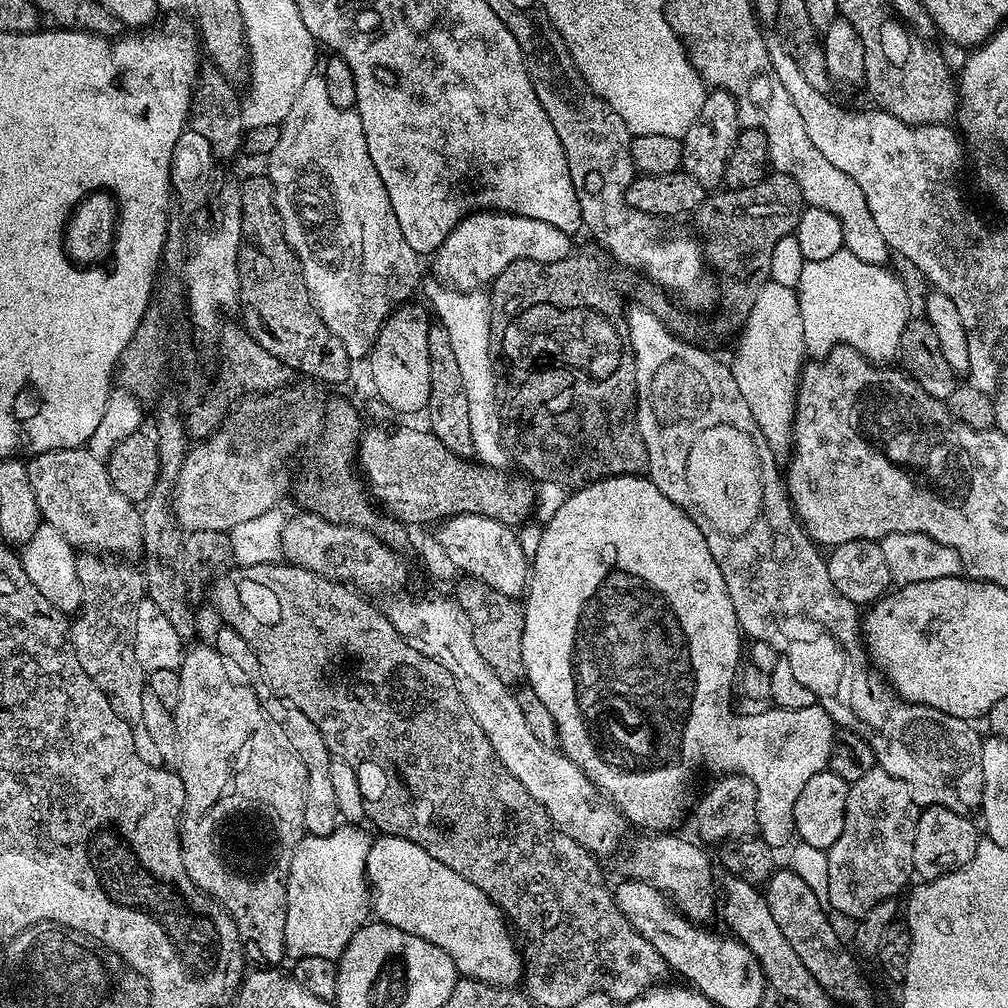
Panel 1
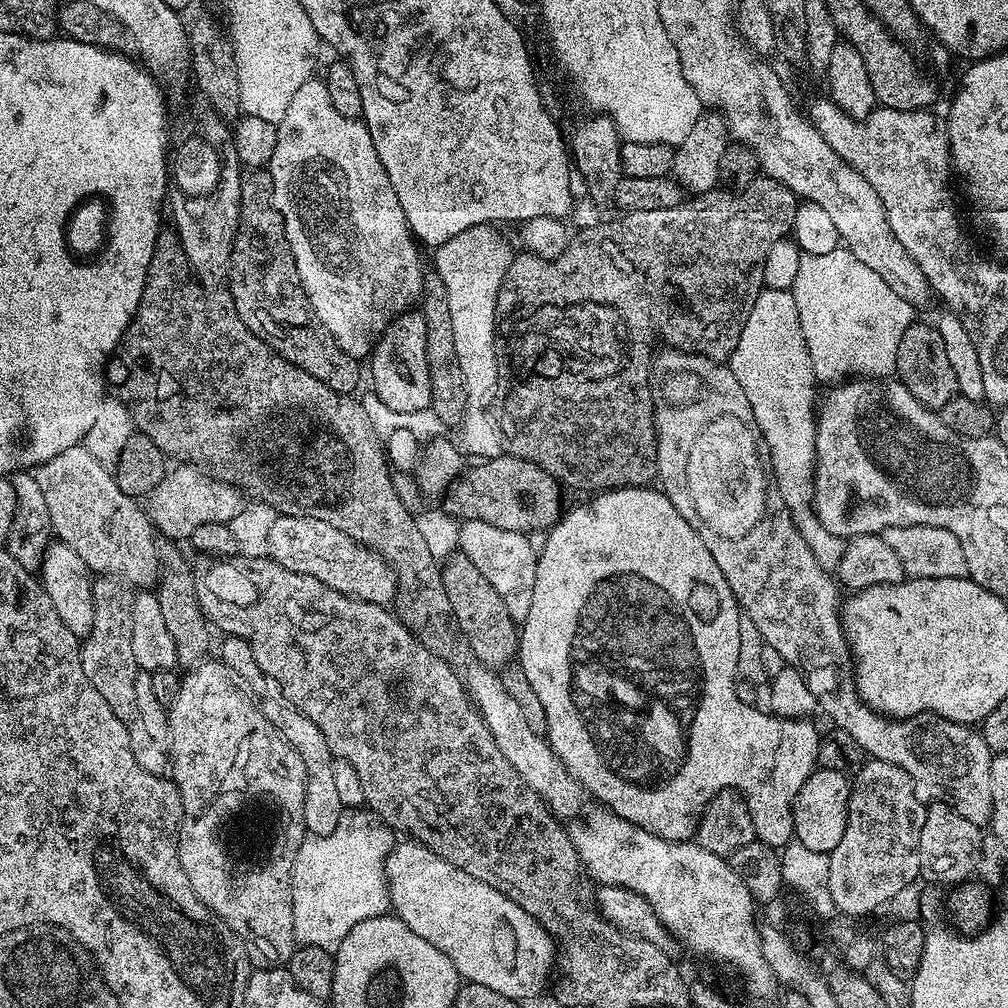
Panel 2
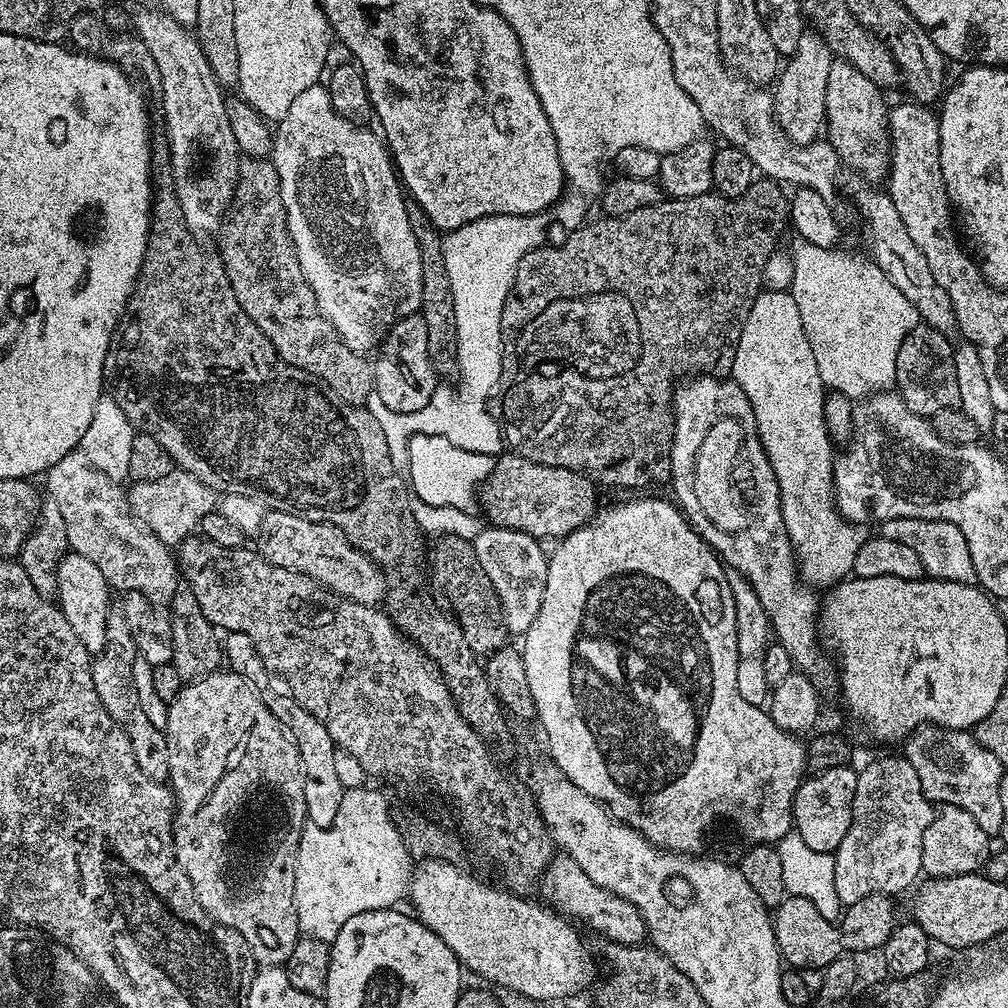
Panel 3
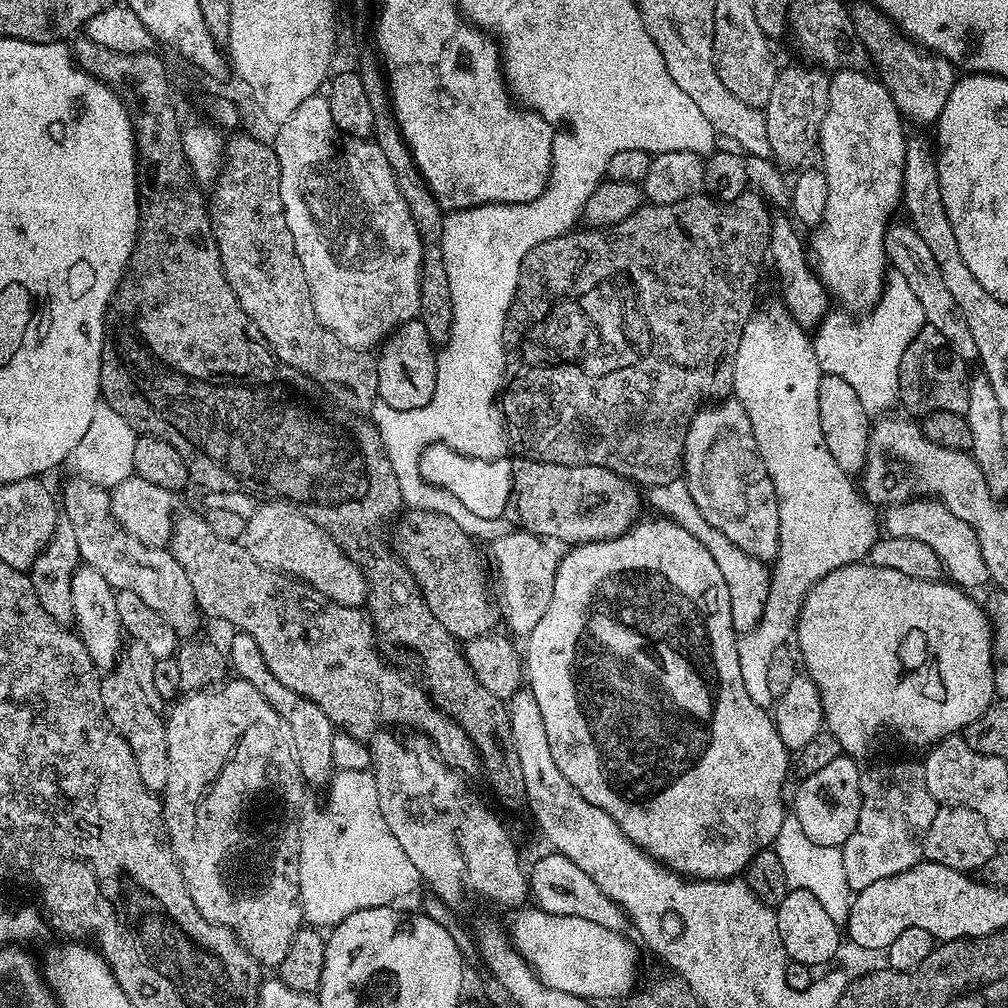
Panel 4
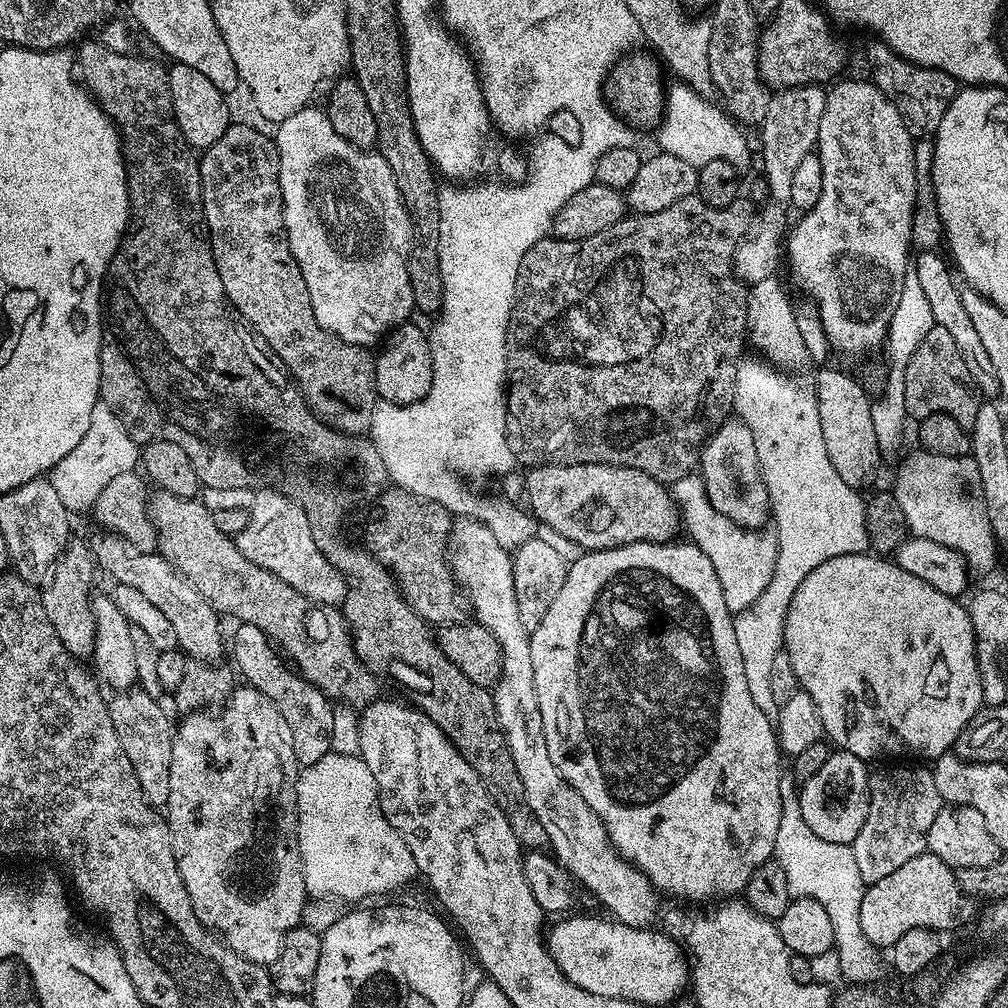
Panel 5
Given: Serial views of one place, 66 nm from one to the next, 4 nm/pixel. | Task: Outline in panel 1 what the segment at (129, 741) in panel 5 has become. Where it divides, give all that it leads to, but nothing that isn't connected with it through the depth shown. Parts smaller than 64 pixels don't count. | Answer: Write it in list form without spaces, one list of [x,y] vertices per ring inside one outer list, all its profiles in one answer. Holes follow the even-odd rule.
[[[84,552],[77,555],[78,582],[82,586],[80,611],[75,613],[70,624],[72,649],[76,652],[82,670],[90,674],[94,686],[106,694],[114,714],[130,726],[134,734],[134,746],[138,758],[155,768],[165,763],[158,754],[156,744],[151,740],[142,723],[142,694],[146,690],[146,674],[134,658],[132,645],[132,619],[140,600],[146,596],[146,577],[139,567],[120,558],[109,558],[104,554]]]

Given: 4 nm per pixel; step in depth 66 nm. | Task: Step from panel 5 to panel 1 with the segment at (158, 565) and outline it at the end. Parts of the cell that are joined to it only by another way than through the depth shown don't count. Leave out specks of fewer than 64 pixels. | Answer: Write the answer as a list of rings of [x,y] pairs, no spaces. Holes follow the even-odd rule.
[[[87,447],[83,448],[59,448],[58,450],[50,450],[49,452],[38,452],[27,461],[28,478],[30,486],[34,490],[34,498],[38,502],[38,510],[40,511],[43,523],[54,526],[54,530],[58,530],[69,542],[73,548],[84,552],[94,552],[97,554],[107,554],[112,558],[132,558],[132,555],[139,553],[143,549],[142,542],[142,518],[140,517],[140,508],[135,503],[126,498],[122,498],[122,494],[118,494],[118,490],[114,490],[114,482],[110,482],[110,474],[108,473],[107,463],[101,457],[95,456],[93,452],[88,451]]]

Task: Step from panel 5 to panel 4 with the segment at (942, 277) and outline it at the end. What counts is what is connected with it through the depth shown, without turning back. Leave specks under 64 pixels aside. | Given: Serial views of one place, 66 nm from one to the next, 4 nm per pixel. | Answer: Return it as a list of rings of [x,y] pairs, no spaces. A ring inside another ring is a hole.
[[[889,223],[884,243],[891,267],[905,277],[910,288],[914,290],[915,297],[922,304],[927,327],[938,330],[938,334],[945,336],[954,351],[966,362],[975,361],[977,355],[974,334],[970,334],[970,326],[966,326],[966,318],[962,318],[962,310],[958,310],[958,302],[954,302],[946,282],[942,282],[942,270],[938,270],[938,262],[934,262],[934,254],[930,254],[930,246],[922,242],[922,238],[911,223],[896,223]]]

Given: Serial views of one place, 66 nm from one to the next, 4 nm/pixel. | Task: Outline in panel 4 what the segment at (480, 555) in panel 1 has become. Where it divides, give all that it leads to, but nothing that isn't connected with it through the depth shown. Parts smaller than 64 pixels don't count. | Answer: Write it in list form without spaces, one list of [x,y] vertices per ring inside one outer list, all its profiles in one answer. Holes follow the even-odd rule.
[[[515,530],[516,532],[508,532],[505,536],[500,536],[492,544],[492,560],[496,563],[496,576],[494,572],[494,580],[500,583],[500,596],[504,599],[504,612],[502,608],[502,614],[508,618],[509,628],[520,638],[526,638],[534,630],[534,626],[538,626],[539,620],[542,619],[542,614],[546,614],[546,606],[550,606],[550,597],[554,594],[554,578],[556,577],[556,565],[558,558],[554,554],[550,554],[550,550],[546,550],[543,539],[539,536],[535,536],[533,532],[526,532],[523,530]]]

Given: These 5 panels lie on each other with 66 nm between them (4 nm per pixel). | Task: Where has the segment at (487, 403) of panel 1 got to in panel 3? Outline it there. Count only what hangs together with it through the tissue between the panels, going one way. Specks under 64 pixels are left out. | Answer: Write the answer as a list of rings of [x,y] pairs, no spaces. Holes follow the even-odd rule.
[[[544,214],[534,216],[487,216],[478,218],[458,230],[447,233],[443,237],[444,257],[446,258],[446,274],[450,274],[450,290],[454,294],[454,318],[458,334],[458,380],[464,385],[457,392],[451,392],[444,386],[437,387],[436,393],[426,406],[417,412],[405,412],[399,417],[399,427],[403,430],[434,430],[438,435],[445,436],[462,450],[476,451],[478,454],[499,457],[505,451],[506,441],[502,424],[488,413],[488,395],[495,384],[501,383],[502,354],[504,343],[500,337],[502,326],[502,310],[506,298],[512,289],[514,278],[518,274],[518,262],[526,258],[530,250],[541,247],[545,243],[549,217]]]

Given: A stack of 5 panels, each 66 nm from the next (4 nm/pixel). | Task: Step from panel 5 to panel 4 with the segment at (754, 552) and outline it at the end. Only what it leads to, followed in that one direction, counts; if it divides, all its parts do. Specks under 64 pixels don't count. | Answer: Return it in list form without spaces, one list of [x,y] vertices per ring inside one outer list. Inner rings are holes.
[[[684,479],[647,489],[646,500],[660,511],[657,513],[661,517],[682,526],[682,530],[690,530],[690,534],[694,534],[694,538],[698,538],[698,542],[702,542],[702,546],[710,550],[710,558],[718,562],[718,570],[722,570],[722,578],[726,578],[726,586],[730,590],[730,618],[734,622],[737,633],[749,632],[762,618],[762,610],[766,610],[770,572],[765,561],[758,560],[755,556],[743,552],[738,546],[734,546],[730,538],[726,538],[718,529],[710,526],[706,518],[702,518],[698,506],[694,506],[694,498],[690,498],[688,483]]]

